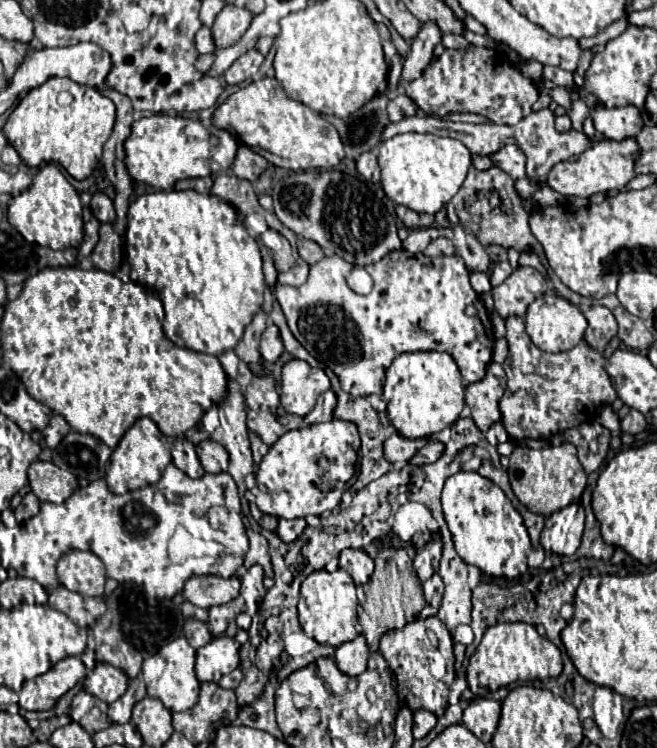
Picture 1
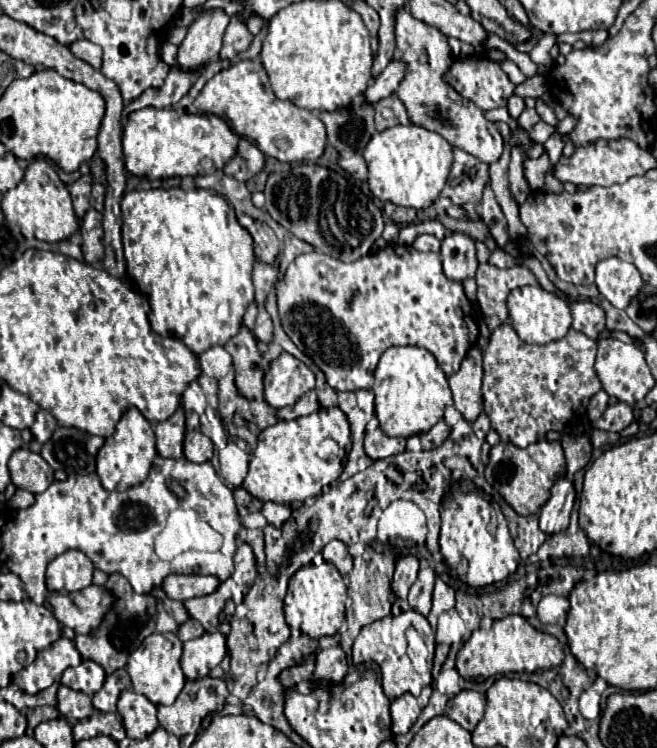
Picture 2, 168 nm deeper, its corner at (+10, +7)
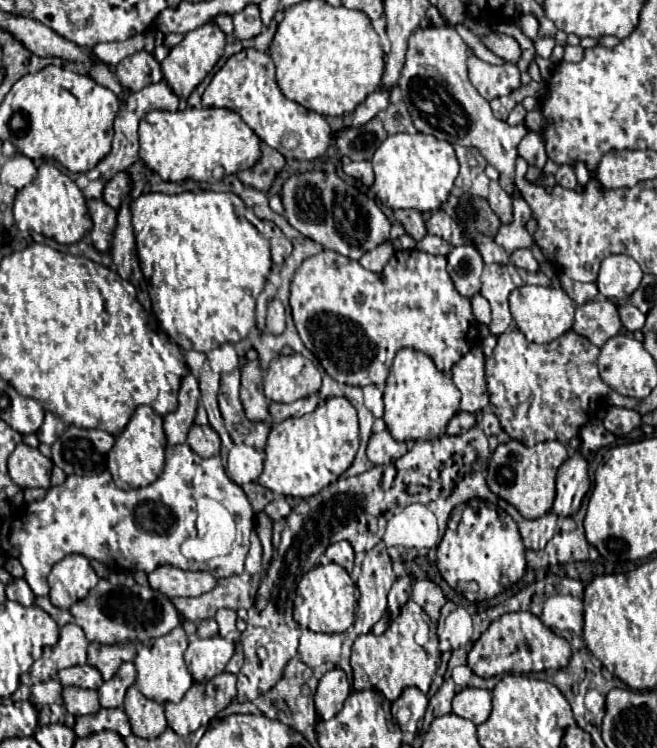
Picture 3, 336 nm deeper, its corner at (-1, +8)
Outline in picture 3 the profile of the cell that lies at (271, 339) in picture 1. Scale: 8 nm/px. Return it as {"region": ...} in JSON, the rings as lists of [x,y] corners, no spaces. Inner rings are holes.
{"region":[[[277,297],[269,303],[267,309],[267,331],[271,335],[281,335],[285,331],[285,309]]]}

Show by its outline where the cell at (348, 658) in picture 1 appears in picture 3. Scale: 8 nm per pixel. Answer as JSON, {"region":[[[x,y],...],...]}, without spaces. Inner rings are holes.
{"region":[[[339,667],[325,673],[315,691],[317,719],[319,721],[333,719],[341,711],[347,697],[349,697],[349,683],[347,683],[345,673]]]}

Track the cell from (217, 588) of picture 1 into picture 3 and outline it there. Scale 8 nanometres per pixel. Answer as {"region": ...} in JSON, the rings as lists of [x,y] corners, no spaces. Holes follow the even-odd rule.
{"region":[[[171,565],[157,567],[149,575],[149,585],[159,593],[173,597],[199,597],[217,585],[217,579],[205,571],[183,571]]]}

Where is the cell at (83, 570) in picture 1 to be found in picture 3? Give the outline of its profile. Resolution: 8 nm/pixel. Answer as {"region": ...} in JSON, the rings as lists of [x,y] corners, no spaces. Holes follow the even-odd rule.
{"region":[[[69,555],[53,565],[49,573],[49,599],[59,609],[69,609],[73,603],[87,597],[99,577],[83,555]]]}

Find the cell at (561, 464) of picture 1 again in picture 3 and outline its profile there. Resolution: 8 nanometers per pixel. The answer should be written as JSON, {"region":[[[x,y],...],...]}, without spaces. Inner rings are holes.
{"region":[[[515,439],[499,445],[489,461],[487,469],[487,485],[489,489],[511,503],[525,519],[537,519],[551,511],[555,499],[555,477],[557,467],[567,459],[567,447],[559,441],[537,443],[535,447],[527,447]]]}

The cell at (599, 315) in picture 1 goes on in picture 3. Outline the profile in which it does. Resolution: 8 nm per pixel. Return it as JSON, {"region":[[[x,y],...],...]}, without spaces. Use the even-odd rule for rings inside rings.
{"region":[[[609,299],[605,301],[587,301],[575,309],[575,323],[573,331],[577,335],[587,337],[597,347],[621,331],[621,319],[617,313],[617,305]]]}

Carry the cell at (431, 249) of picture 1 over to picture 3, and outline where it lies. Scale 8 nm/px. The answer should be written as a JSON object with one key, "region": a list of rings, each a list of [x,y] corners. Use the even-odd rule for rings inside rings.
{"region":[[[425,235],[417,245],[415,245],[417,251],[425,251],[425,253],[431,253],[431,255],[447,255],[451,251],[451,245],[447,241],[443,241],[441,237],[435,237],[435,235]]]}

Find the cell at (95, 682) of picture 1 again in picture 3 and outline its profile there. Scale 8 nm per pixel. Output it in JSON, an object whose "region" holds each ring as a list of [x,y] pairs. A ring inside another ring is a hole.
{"region":[[[75,665],[75,667],[63,669],[57,673],[57,677],[63,687],[75,685],[75,687],[83,687],[83,689],[99,689],[103,683],[101,673],[91,665]]]}

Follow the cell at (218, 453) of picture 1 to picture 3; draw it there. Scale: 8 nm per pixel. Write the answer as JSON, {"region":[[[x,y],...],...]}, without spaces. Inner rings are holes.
{"region":[[[193,425],[187,433],[187,445],[201,457],[213,457],[219,455],[221,439],[211,425]]]}

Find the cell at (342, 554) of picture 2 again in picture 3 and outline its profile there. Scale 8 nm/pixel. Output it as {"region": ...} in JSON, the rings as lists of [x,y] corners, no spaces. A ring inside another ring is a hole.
{"region":[[[339,541],[339,543],[329,545],[329,547],[327,547],[327,551],[325,551],[325,555],[327,555],[327,559],[329,559],[329,561],[333,561],[333,563],[341,565],[343,569],[347,569],[347,573],[351,573],[355,553],[353,553],[353,547],[351,547],[347,541]]]}

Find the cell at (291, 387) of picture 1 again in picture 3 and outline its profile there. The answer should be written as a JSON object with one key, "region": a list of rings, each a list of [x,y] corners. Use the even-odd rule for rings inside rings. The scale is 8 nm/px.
{"region":[[[299,353],[279,355],[263,375],[265,397],[277,403],[293,403],[317,393],[322,384],[320,369]]]}

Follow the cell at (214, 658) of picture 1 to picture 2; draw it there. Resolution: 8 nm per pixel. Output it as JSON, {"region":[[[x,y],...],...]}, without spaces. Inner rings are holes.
{"region":[[[206,632],[200,638],[184,642],[184,652],[180,658],[184,676],[188,680],[204,678],[208,672],[222,662],[226,656],[226,638],[220,632]]]}

